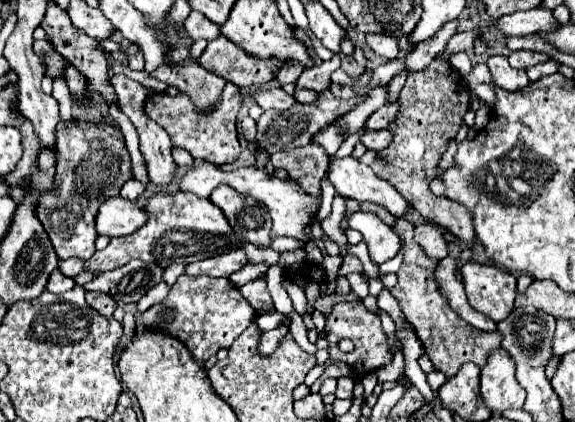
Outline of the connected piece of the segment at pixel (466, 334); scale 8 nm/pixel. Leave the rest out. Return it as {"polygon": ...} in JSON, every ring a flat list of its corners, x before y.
{"polygon":[[399,218,395,232,405,244,405,258,397,272,397,284,391,288,393,298,399,302,405,318,415,328,415,334,419,336,425,354,431,358,437,370,443,370,447,378,451,378,465,362,473,362,477,366,487,364,487,356,501,348,501,336,477,336,477,328,473,328,469,322,461,320,447,304,447,300,437,292,437,284,431,278,433,268,437,266,435,260,427,258,425,252,415,244,413,240,413,224]]}

